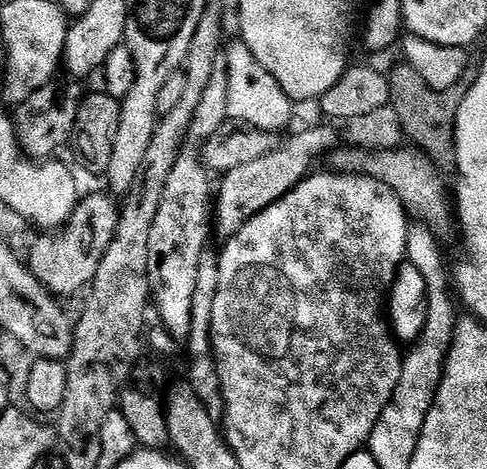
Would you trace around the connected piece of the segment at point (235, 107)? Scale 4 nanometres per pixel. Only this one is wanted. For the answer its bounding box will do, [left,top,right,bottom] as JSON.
[223,40,294,132]

